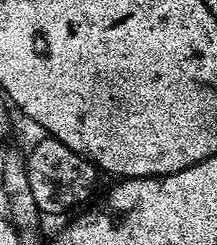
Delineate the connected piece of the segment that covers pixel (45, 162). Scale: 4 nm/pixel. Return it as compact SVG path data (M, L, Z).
M52 138L41 139L45 140L39 141L24 157L26 176L35 204L46 217L61 216L69 211L72 213L88 205L94 199L93 186L99 177L98 169L87 158L71 150L71 146L63 146L63 142Z

